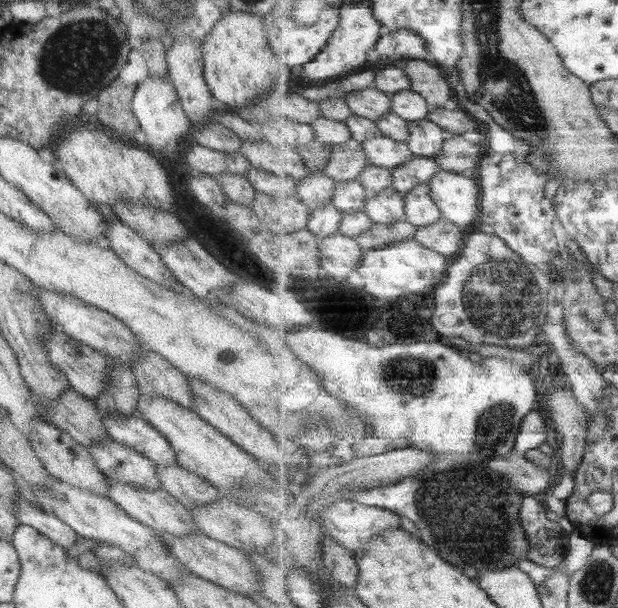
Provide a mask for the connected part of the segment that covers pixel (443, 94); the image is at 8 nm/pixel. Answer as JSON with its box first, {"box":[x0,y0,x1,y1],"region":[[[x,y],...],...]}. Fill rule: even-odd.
{"box":[404,59,456,107],"region":[[[409,59],[404,69],[413,80],[413,91],[422,94],[430,104],[443,107],[456,99],[454,85],[446,69],[435,61]]]}

